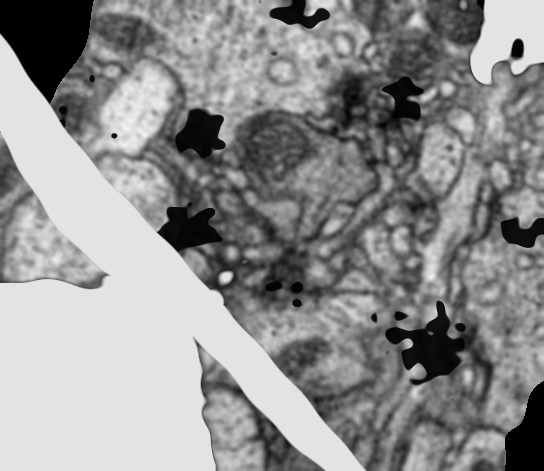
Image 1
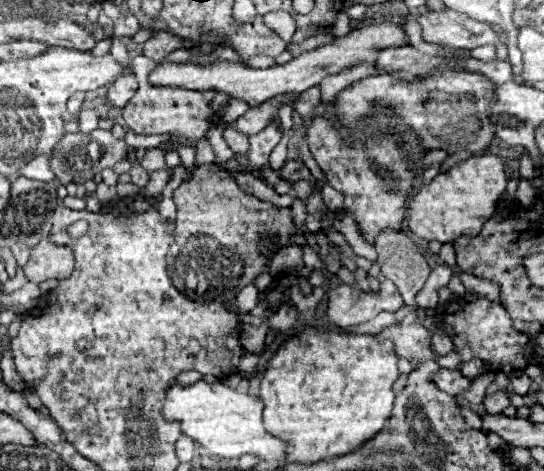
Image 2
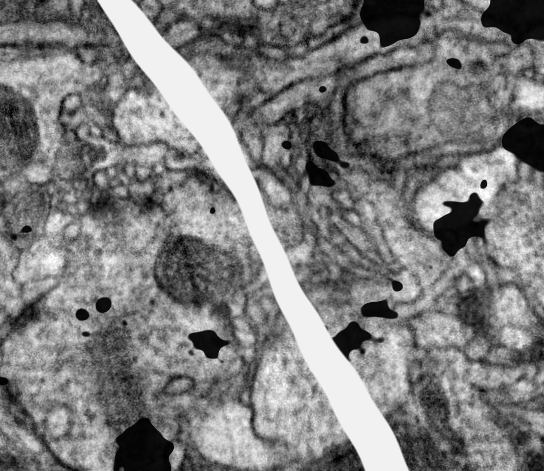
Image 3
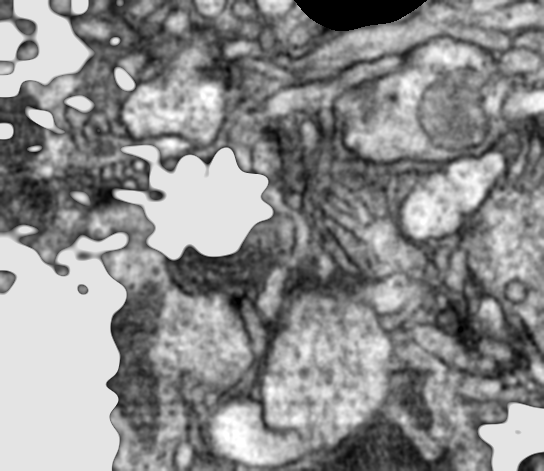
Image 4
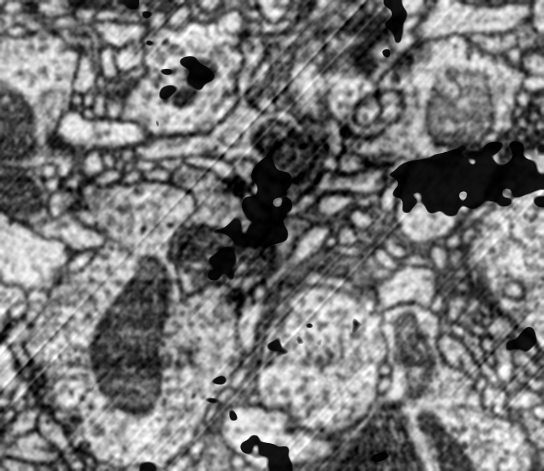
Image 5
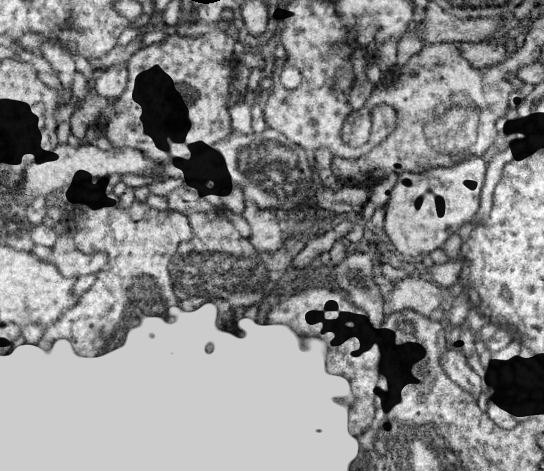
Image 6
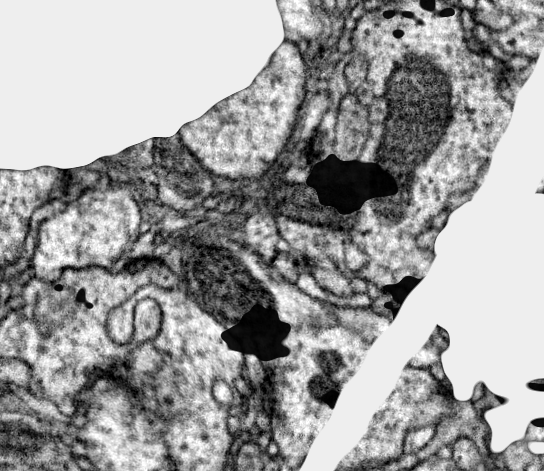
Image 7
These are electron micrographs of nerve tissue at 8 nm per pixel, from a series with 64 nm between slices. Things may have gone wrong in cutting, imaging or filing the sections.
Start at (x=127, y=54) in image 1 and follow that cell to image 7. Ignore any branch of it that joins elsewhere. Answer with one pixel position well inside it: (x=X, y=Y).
(x=430, y=123)

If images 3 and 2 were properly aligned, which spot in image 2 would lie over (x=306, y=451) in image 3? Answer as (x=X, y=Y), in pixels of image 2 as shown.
(x=320, y=443)

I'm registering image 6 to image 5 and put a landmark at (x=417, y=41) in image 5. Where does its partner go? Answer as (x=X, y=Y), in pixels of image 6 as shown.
(x=401, y=56)

